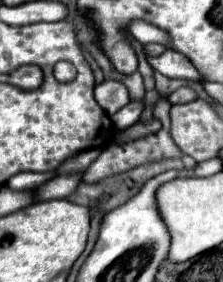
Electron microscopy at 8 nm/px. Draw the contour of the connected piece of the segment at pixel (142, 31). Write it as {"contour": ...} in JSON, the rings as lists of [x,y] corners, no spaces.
{"contour":[[[132,20],[128,24],[128,32],[140,42],[140,44],[164,44],[166,48],[170,48],[170,38],[168,34],[158,27],[146,23],[142,20]]]}

